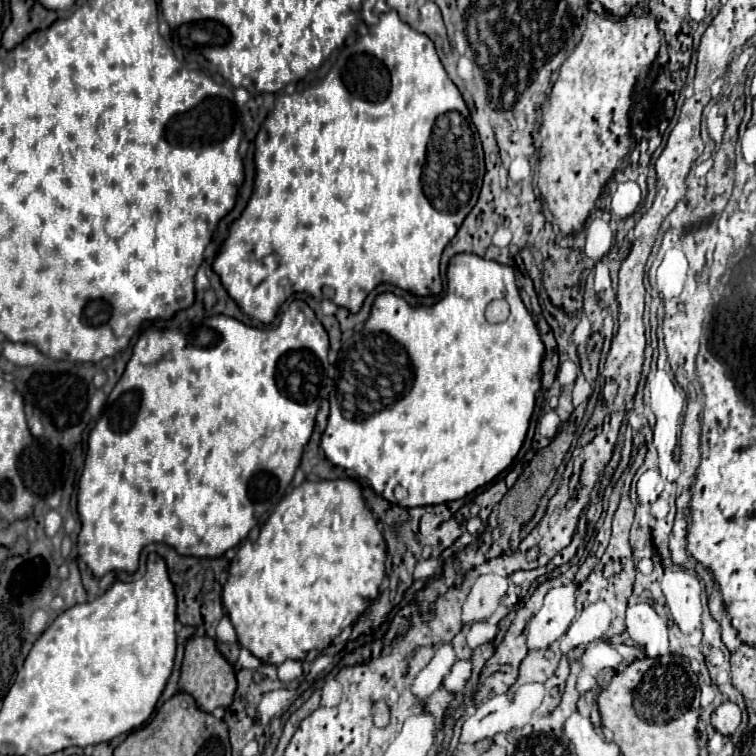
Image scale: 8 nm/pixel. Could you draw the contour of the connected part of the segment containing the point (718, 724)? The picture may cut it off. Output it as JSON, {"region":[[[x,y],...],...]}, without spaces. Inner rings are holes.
{"region":[[[724,701],[714,713],[712,713],[712,725],[716,727],[716,731],[720,731],[722,735],[732,735],[736,731],[736,727],[740,725],[740,709],[736,703],[732,701]]]}

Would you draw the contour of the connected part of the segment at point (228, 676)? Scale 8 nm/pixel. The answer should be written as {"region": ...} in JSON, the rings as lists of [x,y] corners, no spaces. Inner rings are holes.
{"region":[[[194,635],[186,643],[186,653],[182,661],[182,671],[180,671],[180,689],[190,693],[196,699],[198,709],[212,713],[216,707],[228,707],[234,699],[236,691],[236,677],[232,665],[222,657],[222,653],[216,647],[216,641],[212,637],[200,637]]]}

